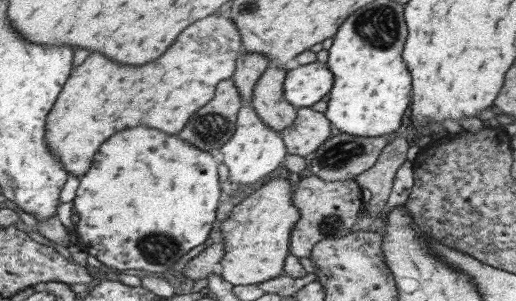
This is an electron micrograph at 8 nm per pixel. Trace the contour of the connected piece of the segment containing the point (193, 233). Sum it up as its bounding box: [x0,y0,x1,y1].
[73,126,222,274]

